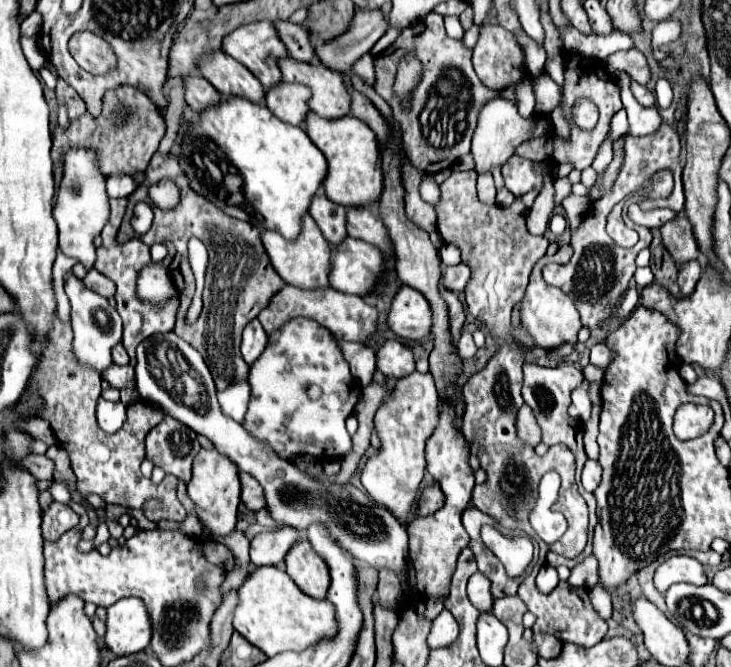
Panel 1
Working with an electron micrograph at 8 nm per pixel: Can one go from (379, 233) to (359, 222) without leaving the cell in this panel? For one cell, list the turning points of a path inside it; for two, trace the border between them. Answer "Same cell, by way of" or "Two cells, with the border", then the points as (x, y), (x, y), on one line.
Same cell, by way of (360, 227)

